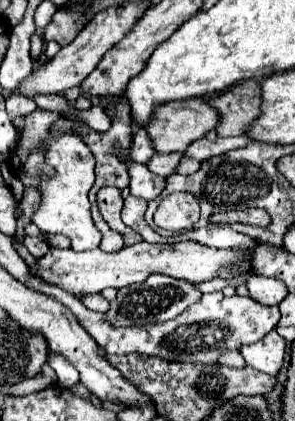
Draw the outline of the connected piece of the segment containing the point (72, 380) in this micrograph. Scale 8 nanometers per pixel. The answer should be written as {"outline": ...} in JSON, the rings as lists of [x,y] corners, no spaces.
{"outline":[[[54,353],[54,357],[50,357],[48,363],[50,363],[50,367],[56,371],[56,375],[58,375],[58,383],[60,383],[60,381],[66,381],[68,387],[72,387],[72,385],[76,385],[76,381],[80,381],[80,379],[78,379],[78,371],[76,371],[76,367],[74,367],[64,355]]]}

